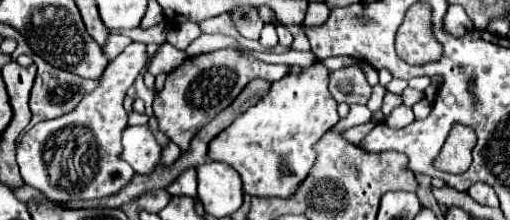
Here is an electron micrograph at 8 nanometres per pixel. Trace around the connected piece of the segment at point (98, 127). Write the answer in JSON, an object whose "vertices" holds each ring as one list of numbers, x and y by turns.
{"vertices":[[132,42,122,54,118,54,118,58,108,62,100,86,82,98,82,102,70,114,32,126,22,136,16,150,24,182,40,190,50,200,104,198,126,186,134,176,134,170,118,158,122,152,120,134,126,128,128,118,126,110,122,108,122,100,146,64,146,44]]}

